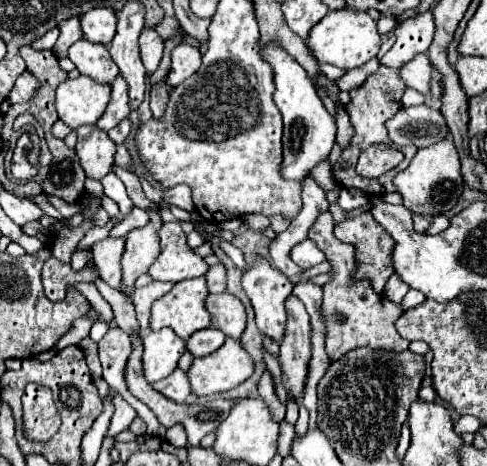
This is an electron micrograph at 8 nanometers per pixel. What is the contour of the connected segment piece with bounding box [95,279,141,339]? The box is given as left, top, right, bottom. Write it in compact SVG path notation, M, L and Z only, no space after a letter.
M101 279L95 281L99 293L103 295L103 299L113 307L115 313L115 323L131 337L141 339L141 329L137 323L137 315L135 315L135 307L131 303L129 295L123 295L121 291L115 291L113 287L107 287L107 283L103 283Z

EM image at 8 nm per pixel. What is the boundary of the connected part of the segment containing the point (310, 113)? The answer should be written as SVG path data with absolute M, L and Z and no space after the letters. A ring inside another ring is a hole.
M277 43L261 45L265 61L273 69L273 81L275 81L275 105L279 107L285 123L283 131L283 163L281 163L281 175L283 179L293 179L301 183L311 173L311 167L315 163L321 163L327 159L327 155L333 149L335 143L335 119L325 109L323 101L317 95L315 85L303 71L303 67L293 61Z

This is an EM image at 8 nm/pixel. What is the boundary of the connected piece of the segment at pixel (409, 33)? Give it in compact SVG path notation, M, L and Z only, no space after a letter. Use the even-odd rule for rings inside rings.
M431 11L399 23L395 27L397 41L381 57L381 65L399 67L399 65L411 61L417 53L423 53L429 49L429 45L433 41L433 33L435 33L435 21L433 21Z

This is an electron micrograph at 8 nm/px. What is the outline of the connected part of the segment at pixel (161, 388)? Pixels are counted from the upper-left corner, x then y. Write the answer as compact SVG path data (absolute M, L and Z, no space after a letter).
M175 369L169 377L165 377L163 381L157 381L153 385L159 393L163 393L167 399L183 403L187 399L187 395L191 393L191 385L187 383L187 373L181 369Z

